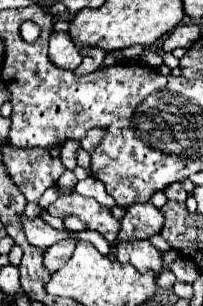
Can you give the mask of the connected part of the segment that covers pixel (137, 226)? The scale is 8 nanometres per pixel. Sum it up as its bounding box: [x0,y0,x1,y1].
[117,202,163,240]

